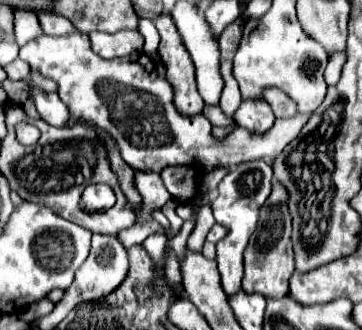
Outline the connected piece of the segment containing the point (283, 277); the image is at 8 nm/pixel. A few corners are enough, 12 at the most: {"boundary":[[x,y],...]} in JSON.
{"boundary":[[289,193],[261,207],[243,289],[283,297],[295,271]]}

